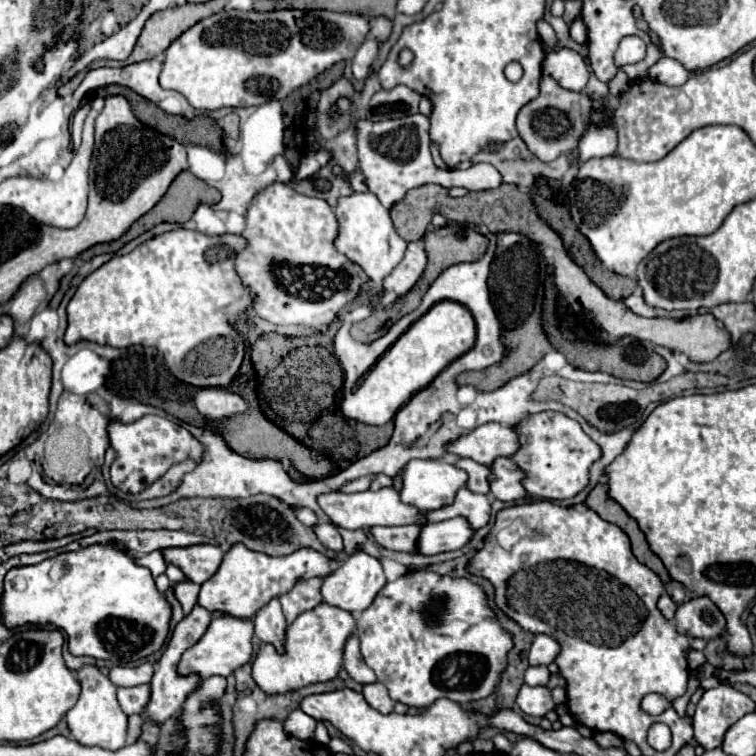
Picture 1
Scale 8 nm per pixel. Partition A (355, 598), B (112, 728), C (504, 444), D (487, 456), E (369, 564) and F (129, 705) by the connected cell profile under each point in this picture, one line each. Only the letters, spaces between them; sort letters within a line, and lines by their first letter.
A E
B
C D
F

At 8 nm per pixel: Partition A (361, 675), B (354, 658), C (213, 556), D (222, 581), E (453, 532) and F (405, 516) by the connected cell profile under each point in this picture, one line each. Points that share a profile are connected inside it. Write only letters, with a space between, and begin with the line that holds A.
A B
C
D
E
F

